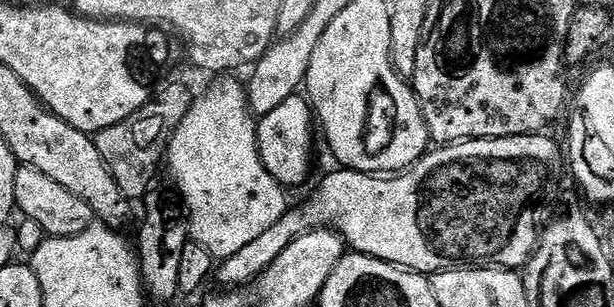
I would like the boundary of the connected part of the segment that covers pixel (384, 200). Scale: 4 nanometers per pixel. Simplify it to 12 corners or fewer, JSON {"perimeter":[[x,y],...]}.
{"perimeter":[[546,133],[335,168],[218,263],[242,288],[297,240],[424,276],[522,271],[565,178]]}

